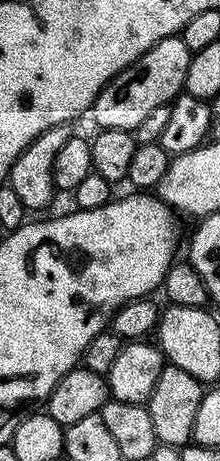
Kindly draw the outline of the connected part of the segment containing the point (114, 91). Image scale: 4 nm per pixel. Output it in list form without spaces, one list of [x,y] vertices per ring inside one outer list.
[[[180,35],[168,36],[151,46],[151,50],[144,52],[134,64],[111,77],[93,100],[91,117],[97,123],[96,127],[133,132],[161,107],[172,105],[185,92],[187,66],[192,57],[193,53],[187,50],[187,42],[183,42]]]

